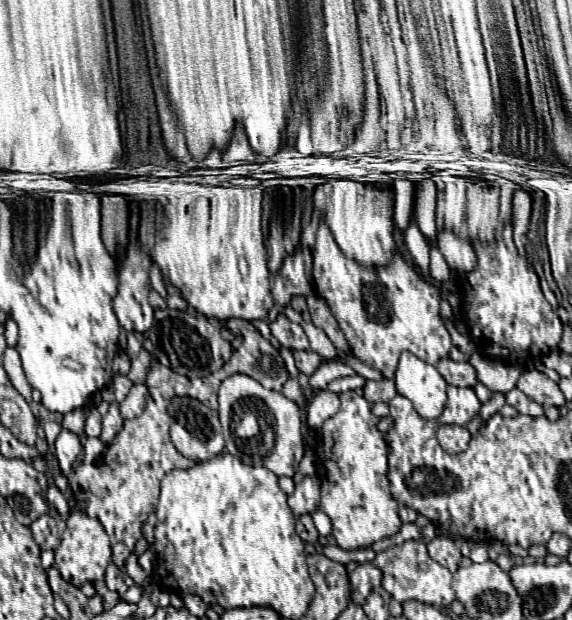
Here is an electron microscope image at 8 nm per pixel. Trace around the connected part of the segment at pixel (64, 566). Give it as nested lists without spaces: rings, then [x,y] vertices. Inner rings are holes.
[[[79,510],[71,512],[67,526],[61,534],[61,544],[55,548],[55,566],[59,568],[63,580],[71,582],[73,586],[83,586],[85,582],[101,580],[109,562],[111,562],[111,546],[107,532],[103,530],[103,526],[99,526],[99,520],[87,518],[87,514]]]

